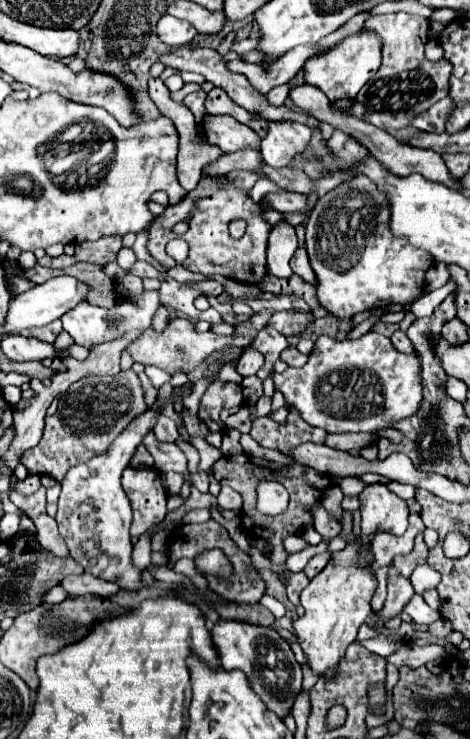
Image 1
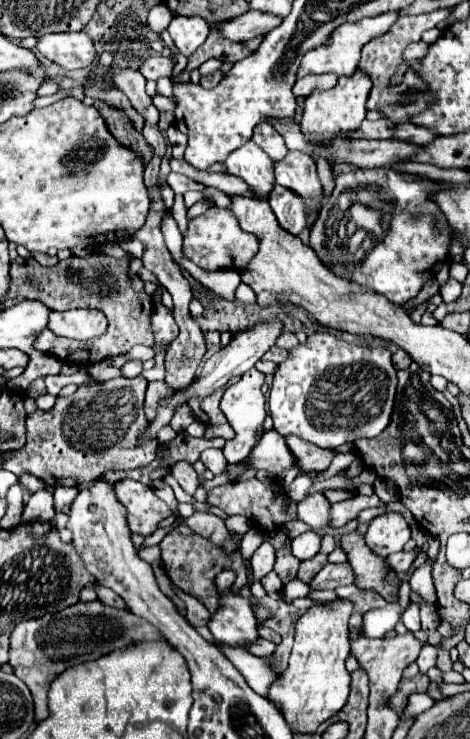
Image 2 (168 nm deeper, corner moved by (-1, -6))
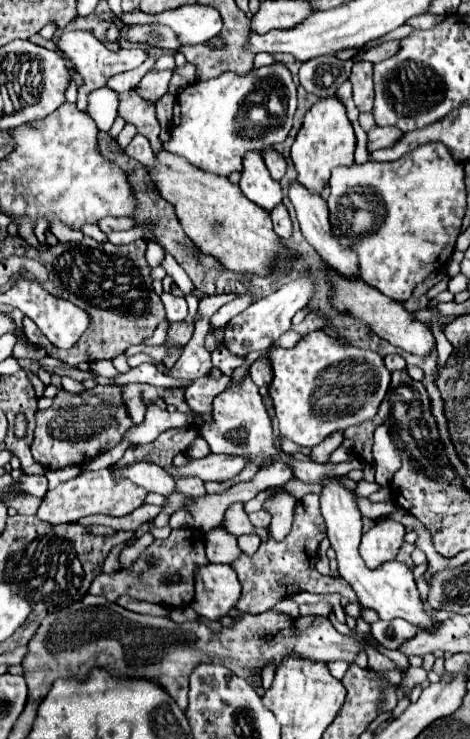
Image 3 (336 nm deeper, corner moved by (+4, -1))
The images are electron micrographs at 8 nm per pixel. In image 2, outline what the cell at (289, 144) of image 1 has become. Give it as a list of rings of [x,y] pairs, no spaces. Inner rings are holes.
[[[289,152],[285,160],[275,164],[275,178],[277,184],[281,184],[283,188],[291,188],[297,196],[301,196],[307,208],[307,228],[311,228],[323,202],[321,182],[317,178],[311,156],[303,152]]]

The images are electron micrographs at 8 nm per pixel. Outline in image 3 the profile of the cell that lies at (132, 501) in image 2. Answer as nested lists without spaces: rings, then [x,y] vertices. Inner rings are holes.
[[[110,469],[82,471],[78,477],[58,485],[54,491],[48,491],[36,515],[48,523],[76,523],[80,517],[96,513],[124,517],[132,513],[136,507],[140,507],[146,495],[148,495],[146,489],[134,485],[130,479],[116,479]]]

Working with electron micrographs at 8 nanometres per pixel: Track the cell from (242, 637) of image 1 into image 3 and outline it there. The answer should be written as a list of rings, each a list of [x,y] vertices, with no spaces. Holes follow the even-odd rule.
[[[204,565],[196,571],[196,595],[190,603],[200,617],[220,621],[240,599],[240,583],[230,565]]]

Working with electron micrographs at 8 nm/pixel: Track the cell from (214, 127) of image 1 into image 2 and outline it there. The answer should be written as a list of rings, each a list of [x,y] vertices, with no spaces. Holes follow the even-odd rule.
[[[253,140],[231,152],[229,160],[225,160],[225,166],[229,174],[245,180],[249,192],[253,192],[255,198],[267,200],[269,192],[273,192],[273,160]]]

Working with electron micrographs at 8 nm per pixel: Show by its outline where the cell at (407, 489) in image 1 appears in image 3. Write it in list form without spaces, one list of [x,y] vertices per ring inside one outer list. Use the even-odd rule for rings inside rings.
[[[310,493],[296,503],[294,525],[284,541],[278,543],[272,537],[268,537],[268,541],[262,541],[258,551],[252,557],[246,557],[242,553],[240,559],[232,563],[242,585],[242,595],[236,607],[242,613],[264,613],[286,595],[292,595],[304,589],[308,593],[340,593],[350,603],[358,603],[356,593],[342,577],[324,577],[316,571],[316,559],[318,559],[316,551],[324,537],[326,537],[326,527],[320,513],[320,495]]]

